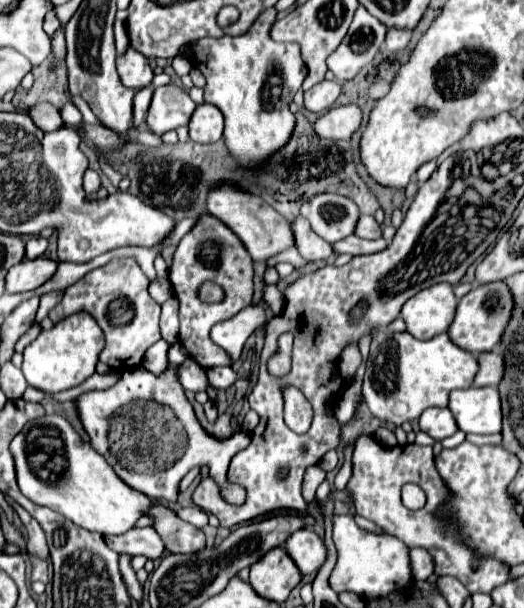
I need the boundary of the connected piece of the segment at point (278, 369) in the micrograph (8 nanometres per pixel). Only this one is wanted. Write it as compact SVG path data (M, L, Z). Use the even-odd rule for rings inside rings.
M283 333L279 337L279 351L277 355L271 357L269 361L269 371L273 375L283 375L289 371L289 363L291 363L291 355L293 348L294 335L292 333ZM285 343L285 345L283 345Z

